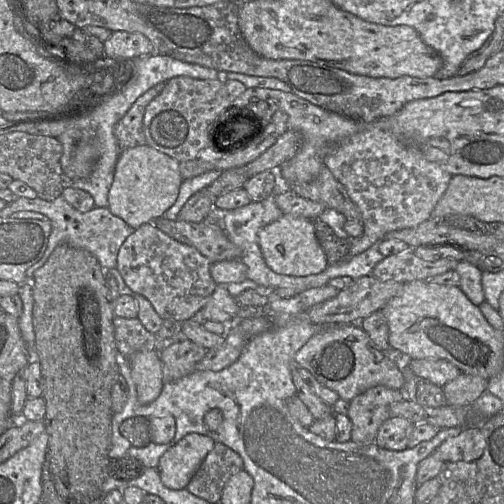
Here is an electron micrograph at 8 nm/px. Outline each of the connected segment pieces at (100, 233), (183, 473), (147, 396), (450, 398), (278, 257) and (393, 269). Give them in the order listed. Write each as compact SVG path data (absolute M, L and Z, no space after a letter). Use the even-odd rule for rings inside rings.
M62 195L51 201L39 197L34 199L17 197L16 200L8 202L5 207L7 206L11 209L11 216L19 211L35 211L45 215L51 224L51 233L43 257L27 270L27 279L31 281L33 273L47 261L53 250L60 244L67 244L88 251L97 258L103 269L115 268L121 245L135 230L124 220L113 215L107 207L95 206L88 212L79 212Z
M189 433L160 457L157 470L169 489L186 489L215 441L207 435Z
M156 350L139 351L129 358L132 379L141 405L158 398L163 387L163 371L160 354Z
M461 373L442 388L449 405L472 406L487 391L488 383L486 378Z
M282 215L263 227L259 233L259 246L267 266L275 273L287 276L319 274L328 267L327 258L315 233L312 220Z
M413 249L385 257L376 265L372 276L380 281L408 283L415 280L429 281L437 275L455 270L459 260L441 259L425 261L415 255Z

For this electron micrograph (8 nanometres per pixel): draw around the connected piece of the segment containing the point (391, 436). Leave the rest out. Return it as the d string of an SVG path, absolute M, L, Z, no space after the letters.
M390 417L381 425L375 443L388 450L405 450L414 429L415 424L408 419Z

